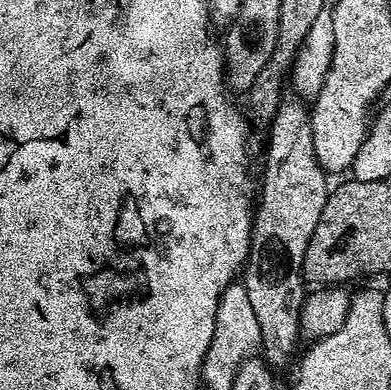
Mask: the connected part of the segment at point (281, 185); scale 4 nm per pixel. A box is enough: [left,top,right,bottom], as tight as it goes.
[244,99,330,370]

